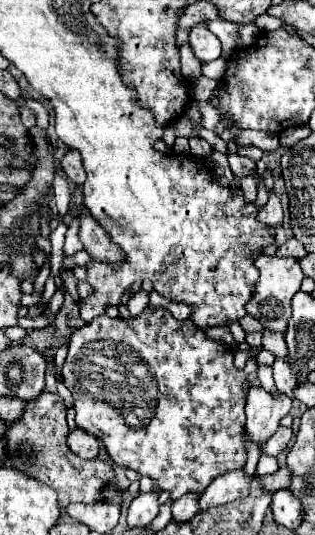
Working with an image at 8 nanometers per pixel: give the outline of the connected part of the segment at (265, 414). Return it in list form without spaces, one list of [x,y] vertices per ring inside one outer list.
[[[251,387],[247,397],[247,437],[255,445],[263,445],[279,427],[281,417],[285,417],[291,409],[291,399],[287,395],[273,397],[261,387]]]

